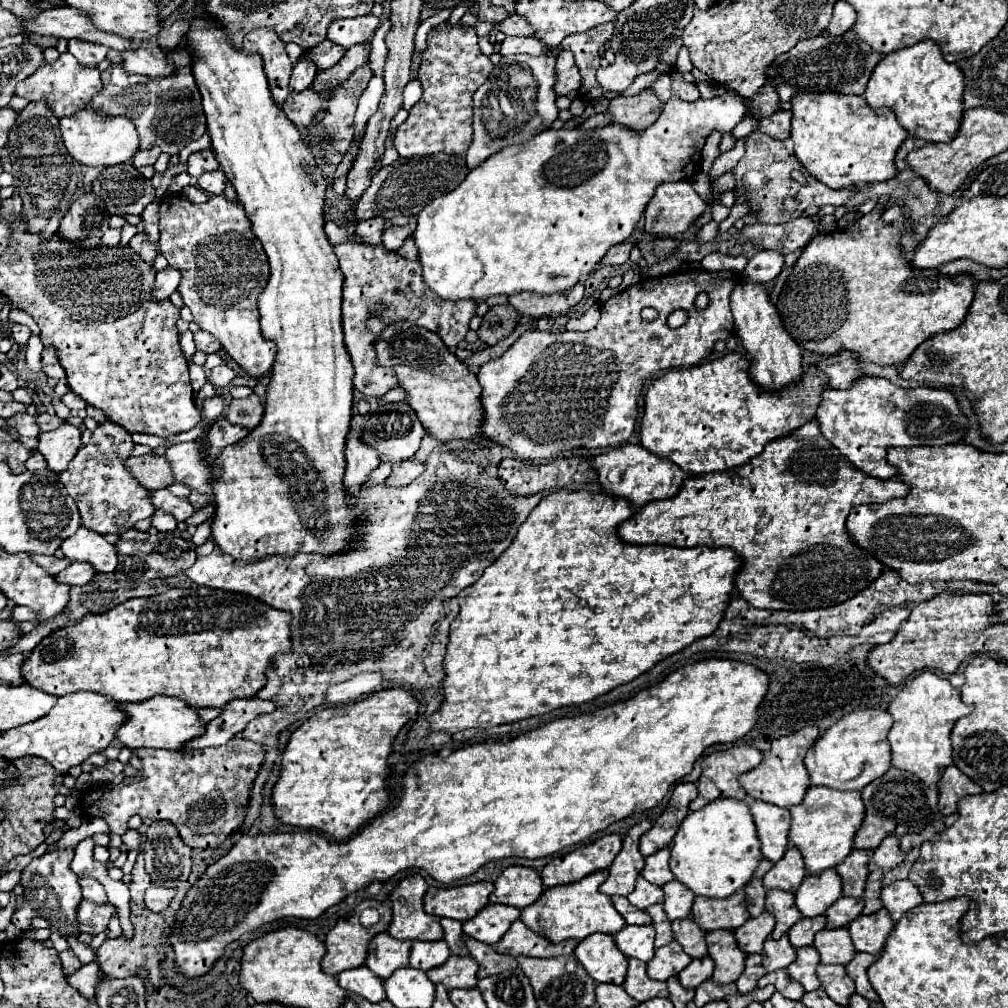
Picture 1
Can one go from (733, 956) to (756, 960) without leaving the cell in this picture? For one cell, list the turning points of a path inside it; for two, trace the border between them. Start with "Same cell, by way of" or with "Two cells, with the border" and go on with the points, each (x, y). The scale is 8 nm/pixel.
Two cells, with the border (735, 982), (737, 981), (737, 978), (740, 977), (740, 975), (742, 974), (742, 971), (744, 970), (745, 958), (747, 954)

